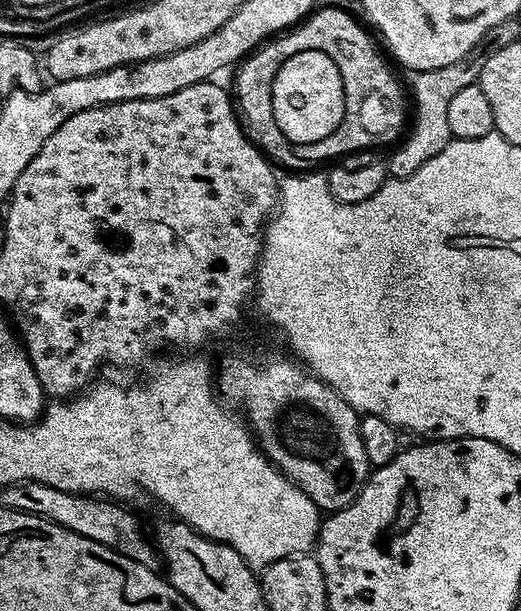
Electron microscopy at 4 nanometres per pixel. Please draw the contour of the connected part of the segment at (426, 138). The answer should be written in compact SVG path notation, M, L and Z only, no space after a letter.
M465 58L438 70L422 70L411 77L413 80L412 92L410 88L410 100L411 103L412 100L416 103L416 117L413 120L411 117L410 131L403 137L402 143L399 145L401 148L392 157L387 157L389 177L401 180L414 174L422 165L430 162L430 158L437 156L449 140L453 139L450 126L446 122L446 110L450 106L450 98L454 98L454 94L458 94L458 90L462 90L462 86L470 86L479 81L484 60L472 59Z

